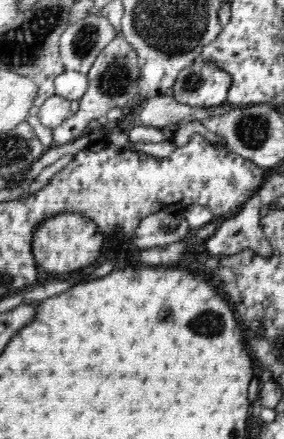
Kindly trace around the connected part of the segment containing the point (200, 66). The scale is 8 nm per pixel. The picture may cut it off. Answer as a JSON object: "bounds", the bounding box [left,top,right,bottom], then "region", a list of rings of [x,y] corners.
{"bounds":[173,59,232,108],"region":[[[196,59],[180,71],[173,85],[173,99],[194,108],[210,108],[225,104],[232,78],[226,71]]]}

